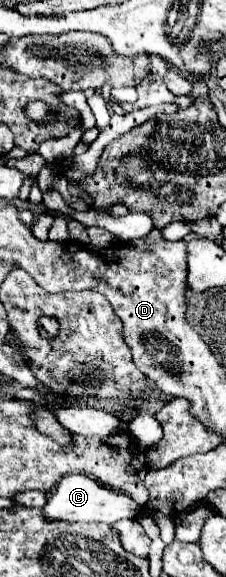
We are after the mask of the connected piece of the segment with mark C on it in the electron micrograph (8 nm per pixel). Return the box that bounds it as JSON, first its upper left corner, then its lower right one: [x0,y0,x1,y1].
[44,475,140,523]

